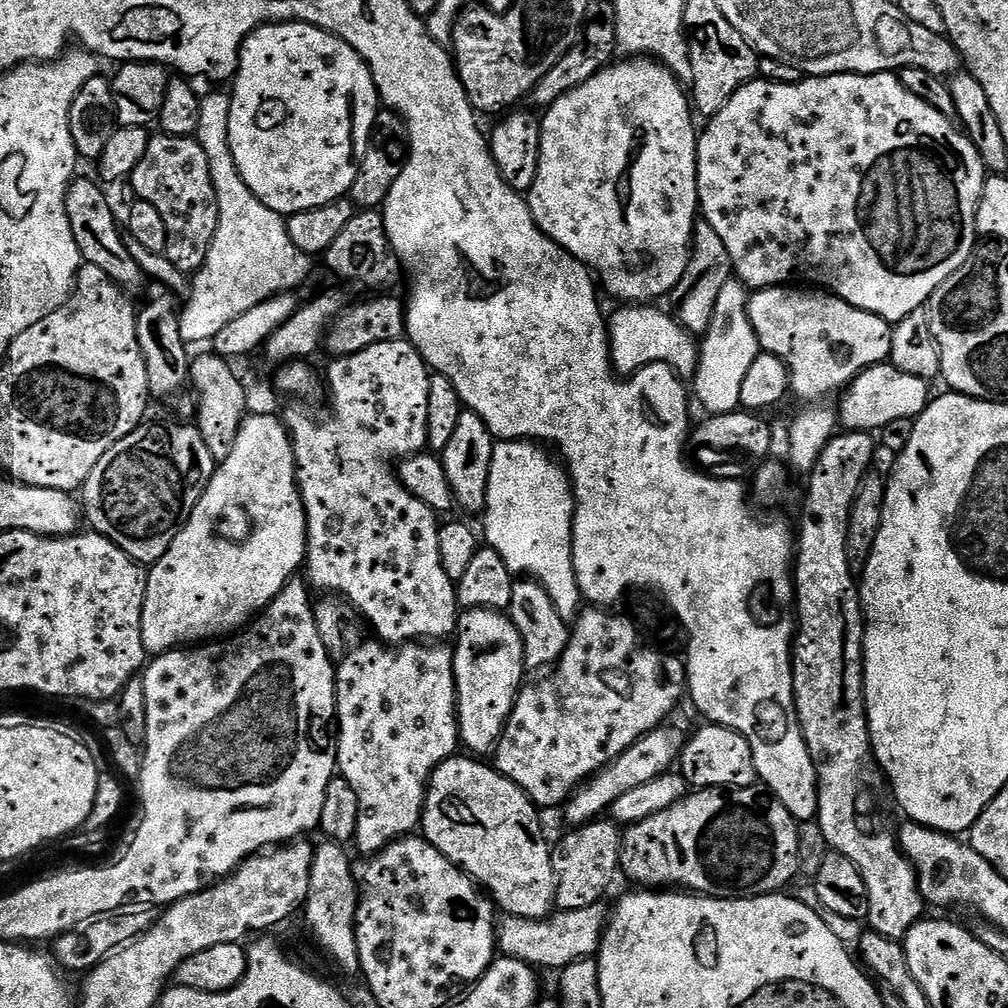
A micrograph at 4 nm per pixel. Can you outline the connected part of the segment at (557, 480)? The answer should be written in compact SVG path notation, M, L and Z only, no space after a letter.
M506 440L496 444L490 462L486 506L482 513L482 536L487 547L502 554L502 562L506 562L513 574L523 574L537 580L546 594L550 594L561 618L572 622L582 608L580 587L572 561L572 520L576 516L576 497L572 495L572 481L563 463L555 455L547 456L540 448L543 447L531 440Z

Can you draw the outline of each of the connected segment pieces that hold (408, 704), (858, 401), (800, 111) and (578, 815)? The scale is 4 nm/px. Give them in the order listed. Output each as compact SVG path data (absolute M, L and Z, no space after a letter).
M383 642L376 644L360 644L349 651L345 660L339 661L336 673L336 714L338 717L338 743L336 745L336 758L338 761L339 775L350 786L354 786L354 794L358 794L358 830L354 848L364 854L375 854L380 852L388 844L395 840L403 840L411 836L421 827L424 814L424 796L428 793L428 780L432 772L443 760L449 760L451 756L457 755L460 744L460 728L456 724L456 679L454 678L453 649L440 642L409 642L389 646Z
M892 363L874 364L866 371L860 372L839 397L838 420L847 431L875 433L881 428L890 426L897 418L915 420L926 410L930 399L929 381L914 374L898 370Z
M842 72L838 76L810 76L799 80L797 84L774 84L771 80L757 78L749 84L743 84L734 94L734 98L730 98L730 102L726 102L726 106L722 106L722 110L718 114L714 114L705 124L708 125L702 128L699 133L696 145L696 185L700 195L699 211L702 213L703 219L708 220L710 226L714 226L718 238L722 238L722 243L726 246L726 254L730 254L735 279L749 289L779 288L781 286L792 286L797 282L803 282L808 286L819 286L831 295L837 296L839 300L844 300L850 306L880 316L887 320L889 324L895 326L901 320L907 318L911 312L921 311L934 294L934 290L938 290L938 286L942 286L942 282L946 282L946 278L950 278L950 274L954 274L954 270L958 270L958 266L962 266L962 262L966 262L966 258L970 258L973 248L978 243L976 215L978 214L978 206L980 205L986 179L986 169L982 158L971 140L964 135L963 131L953 121L948 120L942 114L938 114L938 110L934 110L934 106L922 102L922 98L910 94L910 90L904 92L864 92L864 76L852 80L852 72Z
M668 727L655 728L653 732L638 738L634 746L618 754L618 758L611 760L606 767L584 781L563 805L562 813L564 812L565 818L569 820L569 825L583 826L593 823L597 818L603 817L611 809L612 804L618 802L618 798L622 798L622 794L627 794L629 790L643 786L645 782L650 782L669 771L680 759L686 736L678 729Z

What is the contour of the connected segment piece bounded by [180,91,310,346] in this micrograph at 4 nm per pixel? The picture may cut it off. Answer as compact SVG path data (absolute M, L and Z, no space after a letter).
M227 91L212 92L201 95L202 118L198 122L198 130L194 139L200 143L202 150L206 150L206 162L210 162L210 178L214 182L216 201L220 217L218 218L218 230L214 234L214 242L206 254L206 262L200 271L191 277L192 297L188 305L183 305L180 312L180 329L184 343L195 346L203 342L210 342L218 334L218 330L230 326L234 318L242 318L246 310L254 310L262 302L266 302L272 296L278 296L282 292L291 292L299 289L299 284L308 276L308 264L310 257L294 242L290 242L288 225L285 217L279 212L270 210L252 191L246 186L238 166L234 162L234 154L230 150L230 106L232 97Z

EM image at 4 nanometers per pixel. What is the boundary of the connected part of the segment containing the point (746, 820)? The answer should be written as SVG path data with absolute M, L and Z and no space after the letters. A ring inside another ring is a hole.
M759 783L741 788L701 788L689 791L684 799L679 800L670 810L662 810L662 814L654 814L637 824L629 824L623 829L620 838L620 872L628 875L633 880L633 885L643 886L648 890L687 890L692 894L712 896L716 900L744 900L747 896L771 896L779 893L800 872L798 862L798 834L800 833L798 822L782 806L782 802L773 792L761 786Z

